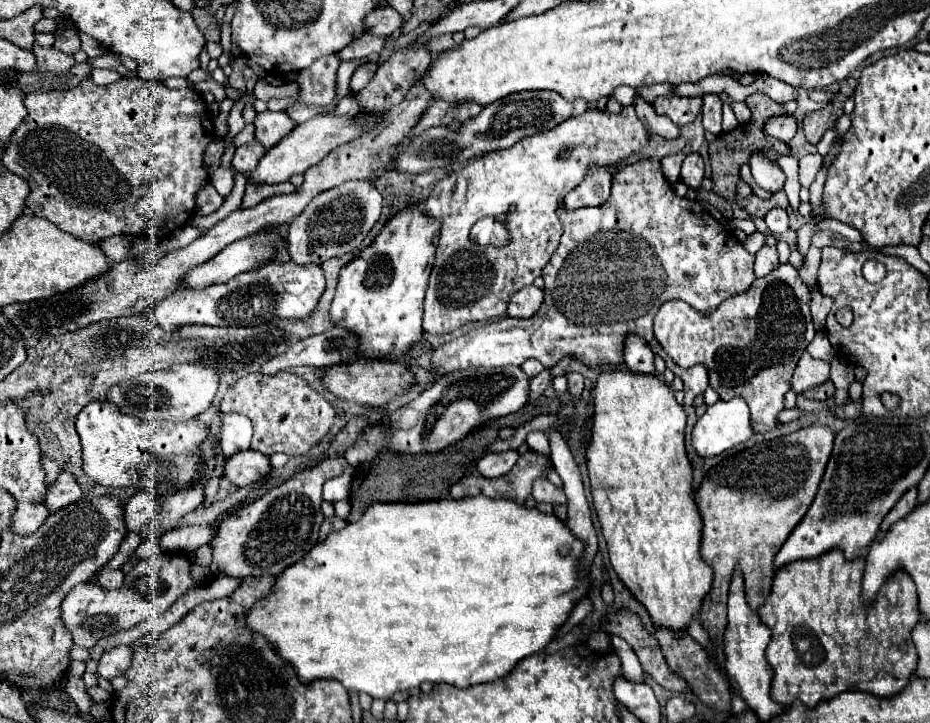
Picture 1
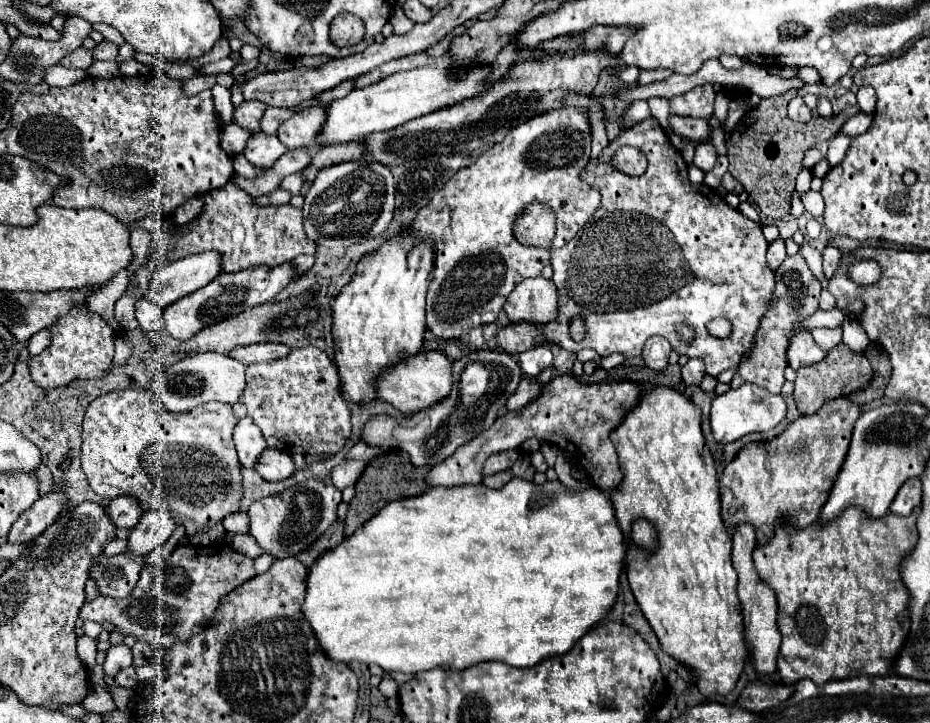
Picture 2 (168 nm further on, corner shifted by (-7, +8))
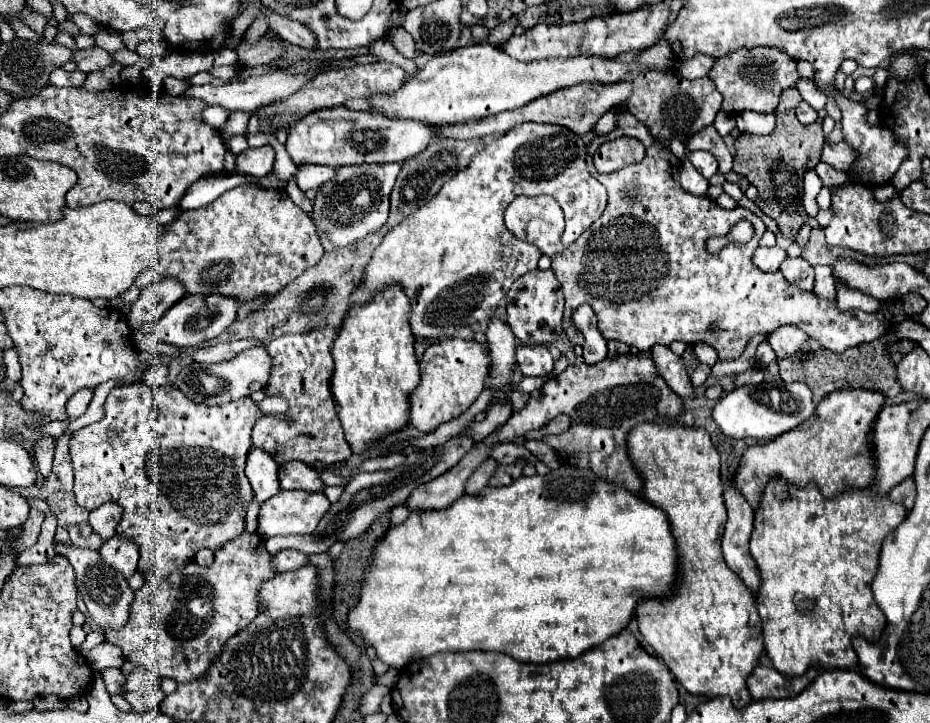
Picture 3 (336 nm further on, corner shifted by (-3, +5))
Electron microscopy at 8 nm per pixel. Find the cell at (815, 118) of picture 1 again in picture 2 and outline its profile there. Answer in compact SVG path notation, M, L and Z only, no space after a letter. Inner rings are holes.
M781 96L765 98L759 106L747 112L737 130L727 138L729 172L735 180L745 186L751 200L771 220L787 220L791 216L791 196L795 190L795 178L803 170L803 158L809 148L831 140L839 128L860 109L857 105L847 106L833 118L817 118L807 124L793 122L787 114L781 114Z

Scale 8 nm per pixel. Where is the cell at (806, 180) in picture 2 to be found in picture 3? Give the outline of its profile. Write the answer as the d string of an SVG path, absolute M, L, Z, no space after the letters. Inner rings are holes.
M809 169L809 171L805 173L805 177L803 177L803 196L801 198L801 204L811 217L815 217L820 210L816 202L816 196L821 187L823 187L823 185L819 183L817 173L815 173L813 169Z

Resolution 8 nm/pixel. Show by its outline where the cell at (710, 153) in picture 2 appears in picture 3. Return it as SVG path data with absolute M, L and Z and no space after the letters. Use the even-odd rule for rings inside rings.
M695 151L689 155L689 161L695 165L695 169L703 175L703 177L711 177L717 173L717 161L709 151Z

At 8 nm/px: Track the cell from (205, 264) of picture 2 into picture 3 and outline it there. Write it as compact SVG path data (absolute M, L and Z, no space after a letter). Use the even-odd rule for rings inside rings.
M167 277L167 281L159 281L155 285L149 285L147 289L141 291L139 299L131 305L129 313L129 323L155 323L159 317L169 311L181 297L185 297L183 285L175 281L175 277Z

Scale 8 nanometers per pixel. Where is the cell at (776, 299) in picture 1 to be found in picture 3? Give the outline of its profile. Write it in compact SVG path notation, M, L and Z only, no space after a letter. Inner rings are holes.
M787 257L781 263L781 273L797 289L813 291L813 283L815 283L813 277L815 277L815 273L813 273L813 267L803 257L797 257L797 259L789 259Z

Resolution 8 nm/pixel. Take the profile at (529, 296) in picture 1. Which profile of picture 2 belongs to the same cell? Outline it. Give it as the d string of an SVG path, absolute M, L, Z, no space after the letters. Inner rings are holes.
M543 276L523 280L507 298L505 312L509 322L547 324L557 318L559 292L553 280Z

